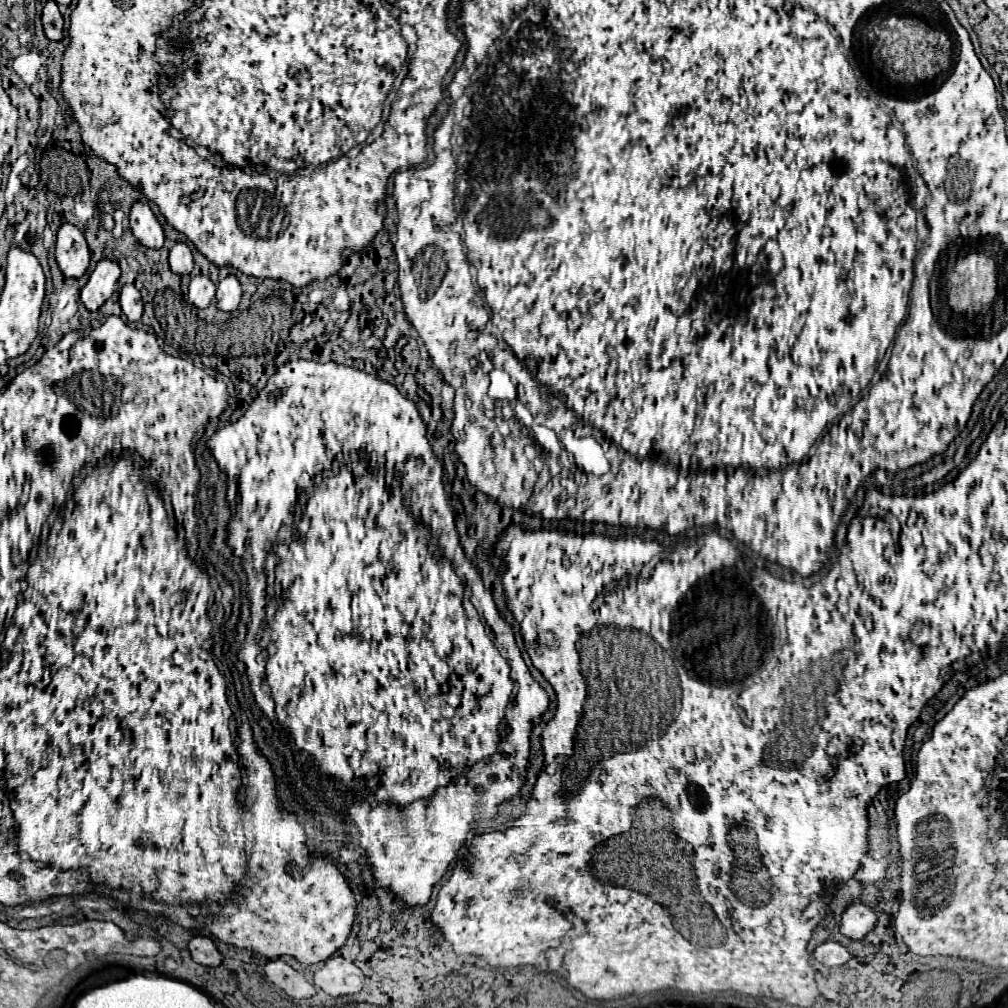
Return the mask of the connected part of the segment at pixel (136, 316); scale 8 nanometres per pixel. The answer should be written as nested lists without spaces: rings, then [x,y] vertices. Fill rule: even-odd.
[[[124,285],[120,291],[120,307],[128,321],[140,321],[142,317],[142,297],[134,285]]]

